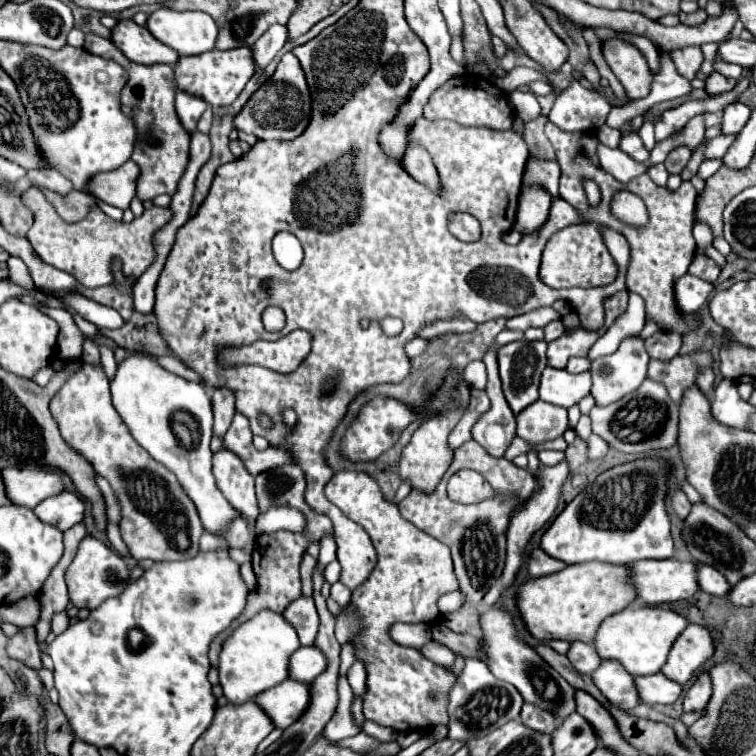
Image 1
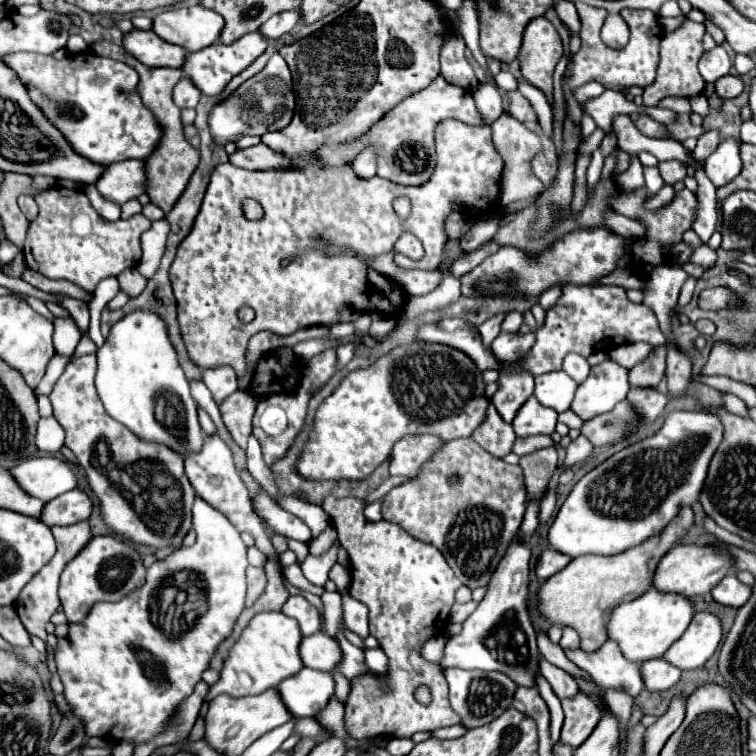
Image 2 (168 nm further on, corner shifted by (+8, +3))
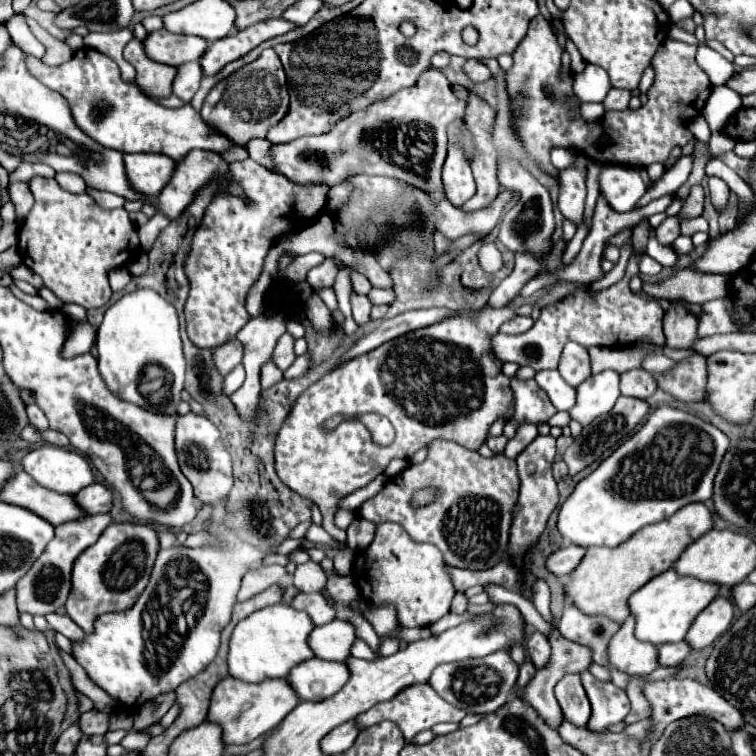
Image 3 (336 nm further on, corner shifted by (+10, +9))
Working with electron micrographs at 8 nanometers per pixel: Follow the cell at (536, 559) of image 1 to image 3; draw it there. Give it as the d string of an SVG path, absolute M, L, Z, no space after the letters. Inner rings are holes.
M564 545L558 551L550 553L546 557L546 567L548 571L552 571L556 577L566 577L584 557L586 549L578 547L578 545Z

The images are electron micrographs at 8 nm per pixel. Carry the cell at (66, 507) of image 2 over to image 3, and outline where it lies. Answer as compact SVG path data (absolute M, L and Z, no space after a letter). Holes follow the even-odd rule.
M92 483L92 485L84 487L80 493L76 493L76 503L88 515L108 513L112 507L112 493L106 485Z

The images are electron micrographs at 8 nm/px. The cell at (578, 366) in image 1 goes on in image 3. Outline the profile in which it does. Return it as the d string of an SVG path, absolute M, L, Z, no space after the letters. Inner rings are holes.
M568 343L562 351L558 371L564 377L564 381L572 387L578 387L584 379L588 379L590 377L590 357L588 357L586 347L580 347L578 343Z

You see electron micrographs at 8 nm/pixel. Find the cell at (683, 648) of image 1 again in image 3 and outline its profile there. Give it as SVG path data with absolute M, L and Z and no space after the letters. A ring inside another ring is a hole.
M716 597L700 617L690 625L684 641L692 651L700 651L710 647L732 623L734 617L734 605L728 597Z

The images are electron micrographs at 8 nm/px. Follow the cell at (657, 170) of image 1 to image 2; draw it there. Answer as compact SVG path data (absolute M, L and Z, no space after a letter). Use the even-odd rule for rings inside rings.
M644 167L644 177L646 177L648 195L656 195L664 187L664 179L660 177L656 167Z

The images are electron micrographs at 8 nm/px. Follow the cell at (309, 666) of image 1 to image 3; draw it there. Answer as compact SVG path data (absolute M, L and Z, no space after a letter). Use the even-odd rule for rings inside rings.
M334 619L328 625L314 627L308 637L308 645L310 645L312 653L320 659L346 661L354 639L356 639L356 635L354 635L352 625L348 625L340 619Z

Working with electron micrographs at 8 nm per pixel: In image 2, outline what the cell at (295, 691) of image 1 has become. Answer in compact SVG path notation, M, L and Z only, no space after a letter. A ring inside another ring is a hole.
M304 667L298 675L282 681L278 691L294 717L312 717L318 715L334 695L334 677L332 673Z

